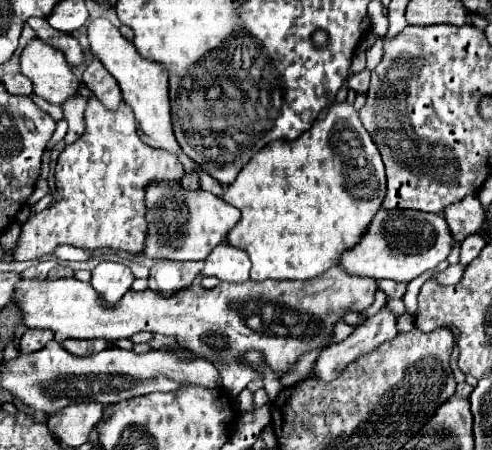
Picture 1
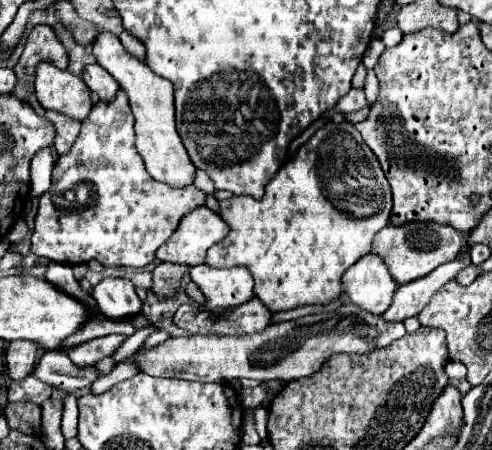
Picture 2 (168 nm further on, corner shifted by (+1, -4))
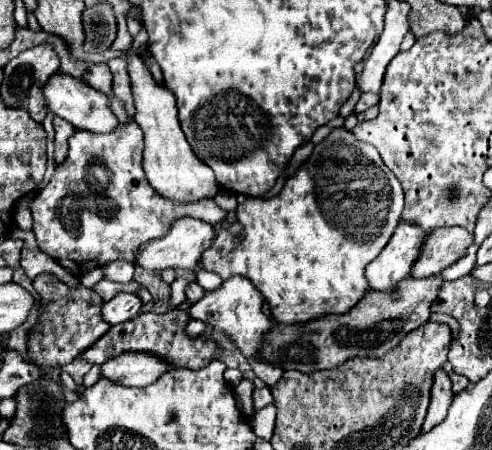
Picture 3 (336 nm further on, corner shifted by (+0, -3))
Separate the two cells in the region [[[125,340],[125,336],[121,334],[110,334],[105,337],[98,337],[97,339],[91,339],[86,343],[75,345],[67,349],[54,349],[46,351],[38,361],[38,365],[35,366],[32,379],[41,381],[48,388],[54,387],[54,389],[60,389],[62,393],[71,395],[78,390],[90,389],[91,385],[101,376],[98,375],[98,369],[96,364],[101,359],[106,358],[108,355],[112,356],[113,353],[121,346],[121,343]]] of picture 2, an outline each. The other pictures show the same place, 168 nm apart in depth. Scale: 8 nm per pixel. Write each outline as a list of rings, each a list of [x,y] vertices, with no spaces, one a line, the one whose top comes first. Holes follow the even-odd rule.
[[[121,334],[105,335],[105,337],[91,339],[86,343],[67,348],[67,355],[75,365],[96,366],[101,359],[108,355],[112,356],[124,340],[125,336]]]
[[[66,349],[46,351],[35,366],[31,377],[41,381],[48,388],[60,389],[66,395],[78,390],[89,390],[91,385],[101,378],[95,366],[75,365],[69,359]]]

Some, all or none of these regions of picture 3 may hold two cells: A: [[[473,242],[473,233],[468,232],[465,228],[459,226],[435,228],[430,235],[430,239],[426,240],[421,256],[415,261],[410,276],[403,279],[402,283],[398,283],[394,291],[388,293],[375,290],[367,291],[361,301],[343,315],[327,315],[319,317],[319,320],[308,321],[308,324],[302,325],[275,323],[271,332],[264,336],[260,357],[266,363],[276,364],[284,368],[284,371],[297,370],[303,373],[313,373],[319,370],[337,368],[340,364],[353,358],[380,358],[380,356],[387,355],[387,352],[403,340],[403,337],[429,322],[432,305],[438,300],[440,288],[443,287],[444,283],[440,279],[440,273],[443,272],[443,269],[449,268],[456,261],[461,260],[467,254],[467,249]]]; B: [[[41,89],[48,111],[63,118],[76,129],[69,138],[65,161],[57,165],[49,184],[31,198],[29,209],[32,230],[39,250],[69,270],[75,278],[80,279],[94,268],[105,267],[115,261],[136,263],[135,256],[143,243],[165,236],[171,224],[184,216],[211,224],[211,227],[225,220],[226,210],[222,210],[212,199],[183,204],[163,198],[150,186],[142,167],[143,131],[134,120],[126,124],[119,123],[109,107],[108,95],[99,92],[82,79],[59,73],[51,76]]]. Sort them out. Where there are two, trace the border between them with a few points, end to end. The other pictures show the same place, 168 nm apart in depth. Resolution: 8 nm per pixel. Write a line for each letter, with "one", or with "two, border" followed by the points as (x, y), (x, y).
A: two, border (410, 275), (418, 278), (439, 275)
B: two, border (120, 125), (109, 132), (75, 129)

